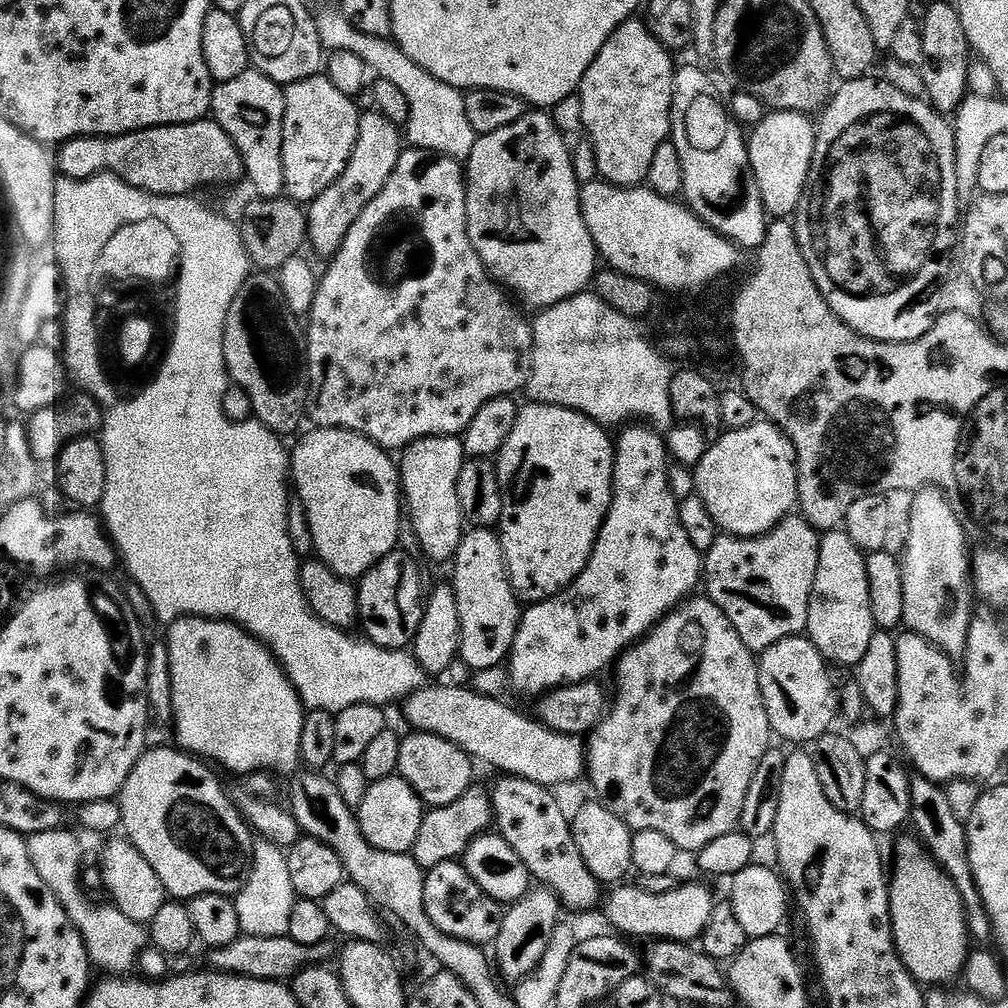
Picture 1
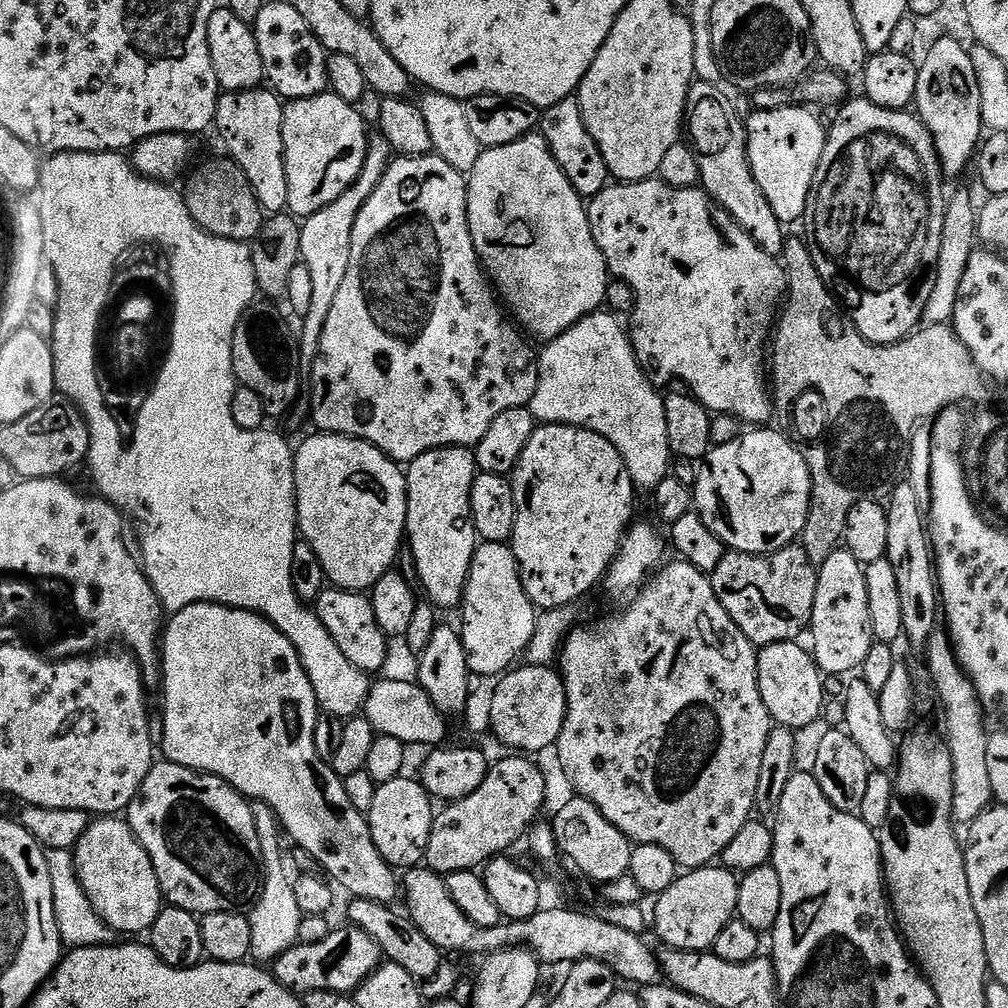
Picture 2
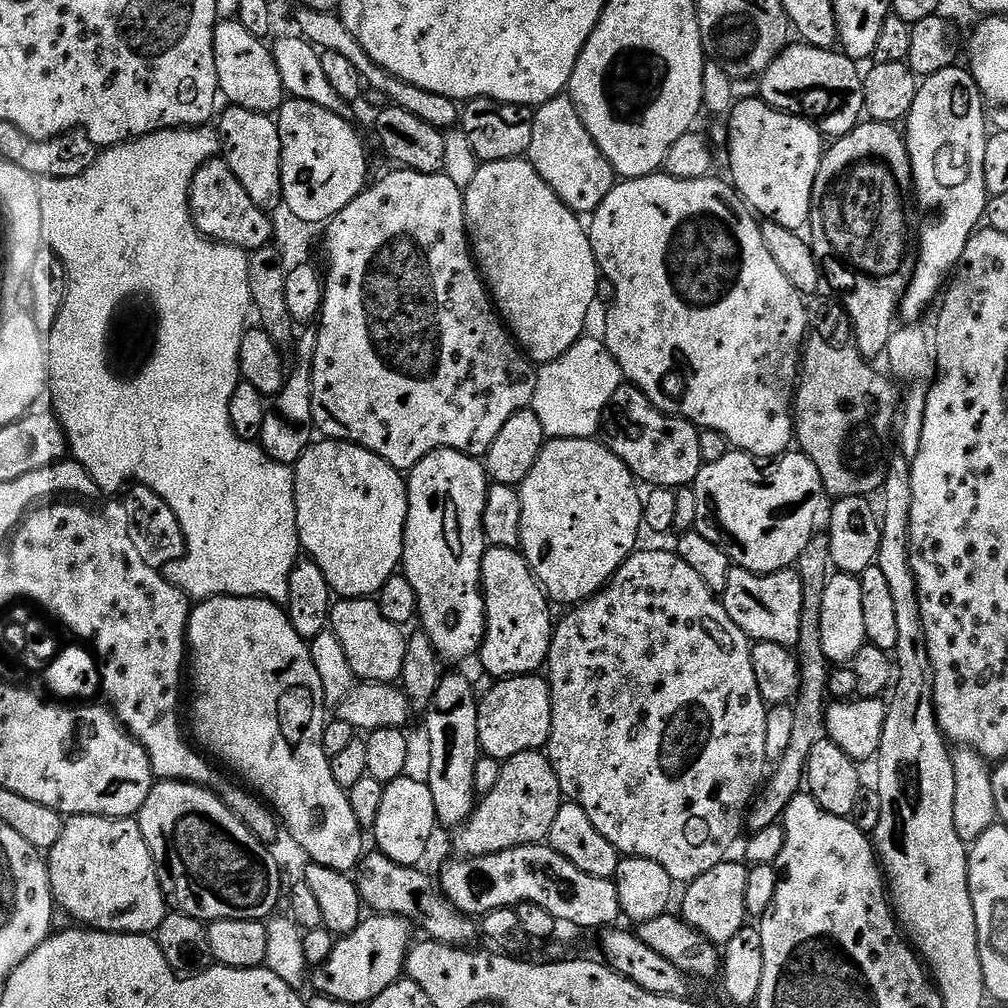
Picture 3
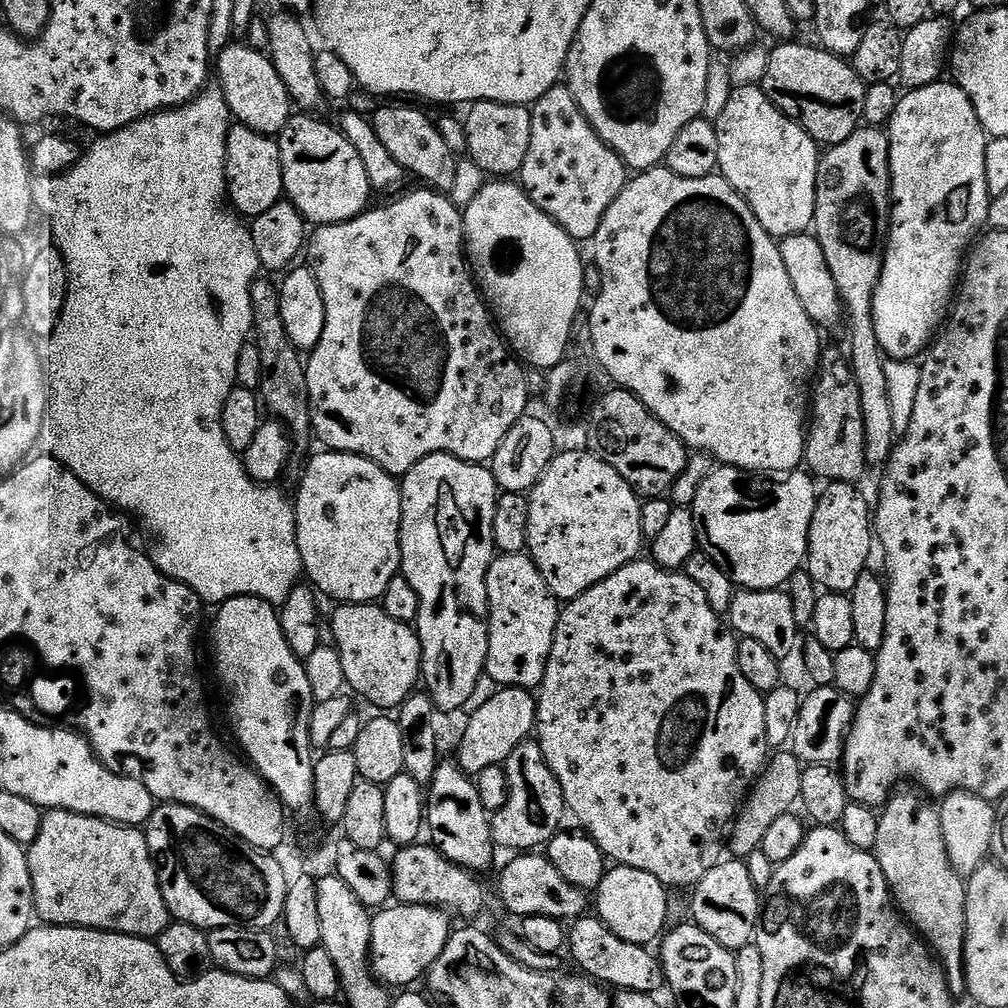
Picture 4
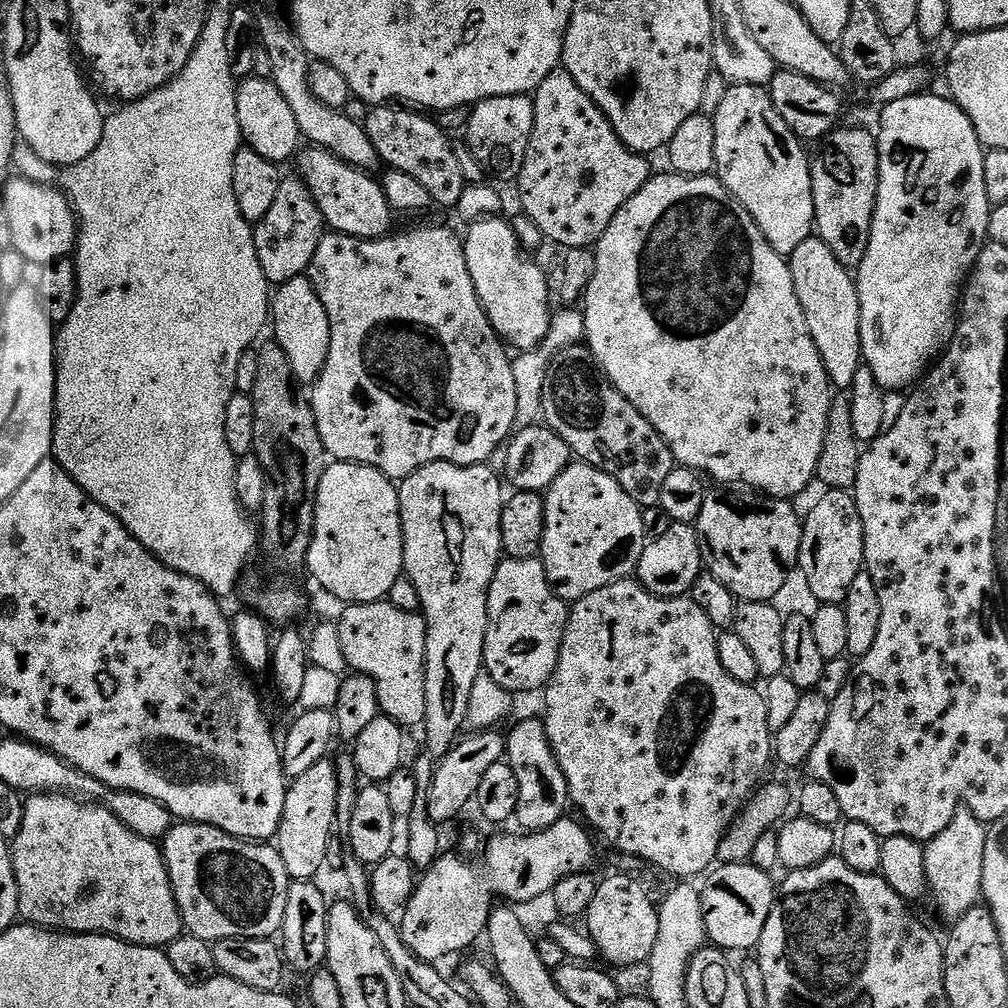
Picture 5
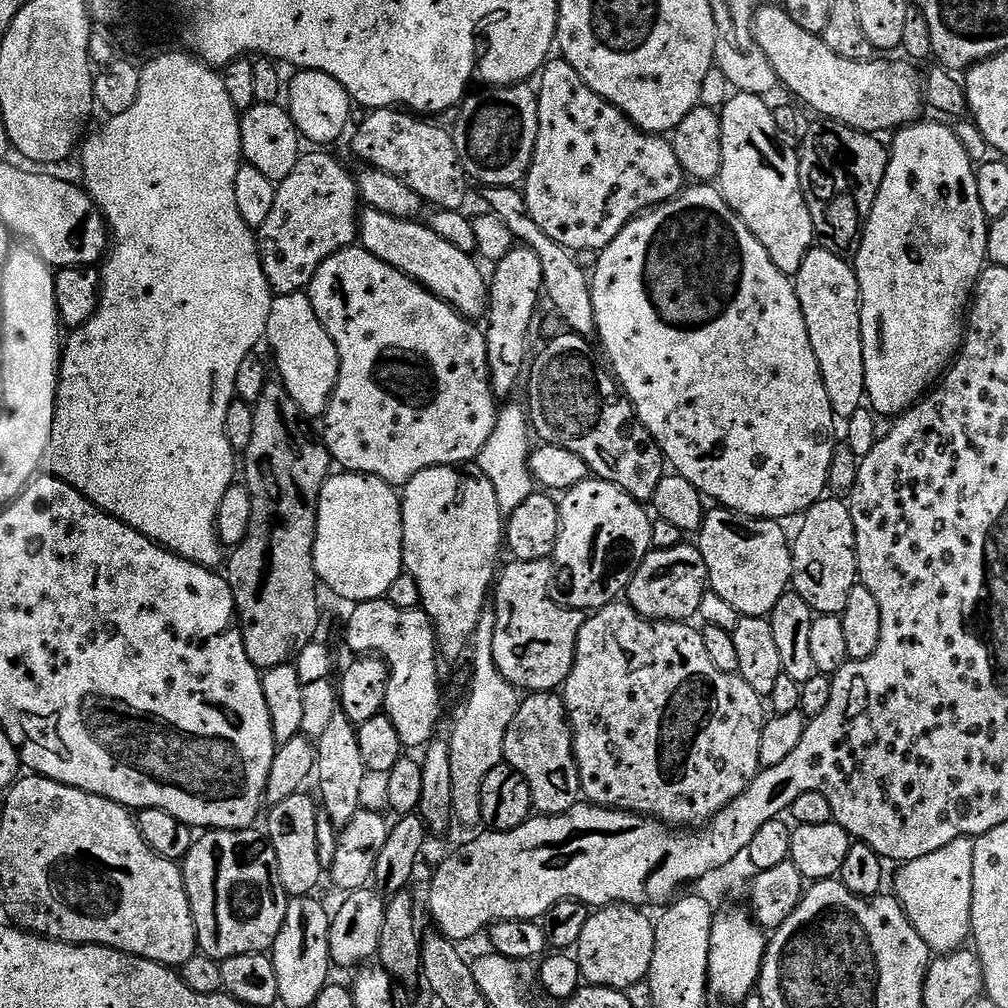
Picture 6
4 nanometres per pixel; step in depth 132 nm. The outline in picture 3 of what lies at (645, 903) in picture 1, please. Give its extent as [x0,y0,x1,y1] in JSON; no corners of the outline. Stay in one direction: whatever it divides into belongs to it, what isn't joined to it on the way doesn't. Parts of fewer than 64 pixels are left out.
[682,858,749,946]

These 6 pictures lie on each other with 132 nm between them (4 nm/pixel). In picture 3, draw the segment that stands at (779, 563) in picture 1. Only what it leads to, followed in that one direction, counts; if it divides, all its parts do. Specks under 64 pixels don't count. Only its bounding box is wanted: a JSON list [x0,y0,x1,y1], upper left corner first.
[722,566,803,646]

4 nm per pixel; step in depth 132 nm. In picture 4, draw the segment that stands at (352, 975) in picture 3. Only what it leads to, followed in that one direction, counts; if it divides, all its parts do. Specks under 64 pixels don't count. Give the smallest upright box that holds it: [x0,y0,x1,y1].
[370,902,454,990]

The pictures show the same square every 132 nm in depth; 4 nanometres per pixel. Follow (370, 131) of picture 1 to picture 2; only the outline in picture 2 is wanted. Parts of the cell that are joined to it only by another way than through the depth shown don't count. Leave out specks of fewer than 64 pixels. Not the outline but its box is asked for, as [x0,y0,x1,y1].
[298,134,394,365]

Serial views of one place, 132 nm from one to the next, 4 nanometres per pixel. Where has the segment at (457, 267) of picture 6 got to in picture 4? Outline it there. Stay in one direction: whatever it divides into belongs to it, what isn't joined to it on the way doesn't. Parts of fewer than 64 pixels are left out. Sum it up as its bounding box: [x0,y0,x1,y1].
[278,114,373,225]

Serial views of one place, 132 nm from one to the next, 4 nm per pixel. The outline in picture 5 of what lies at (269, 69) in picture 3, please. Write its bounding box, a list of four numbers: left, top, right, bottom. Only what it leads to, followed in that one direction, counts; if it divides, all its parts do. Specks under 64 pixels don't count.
[236,75,302,166]

